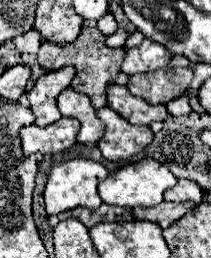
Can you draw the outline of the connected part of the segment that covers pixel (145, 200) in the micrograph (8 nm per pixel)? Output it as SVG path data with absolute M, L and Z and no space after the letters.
M144 158L140 162L130 162L114 172L108 174L106 180L100 182L98 194L102 202L112 204L112 206L124 206L124 208L136 208L136 206L156 206L162 202L162 194L168 188L176 186L174 174L158 160L154 158Z

